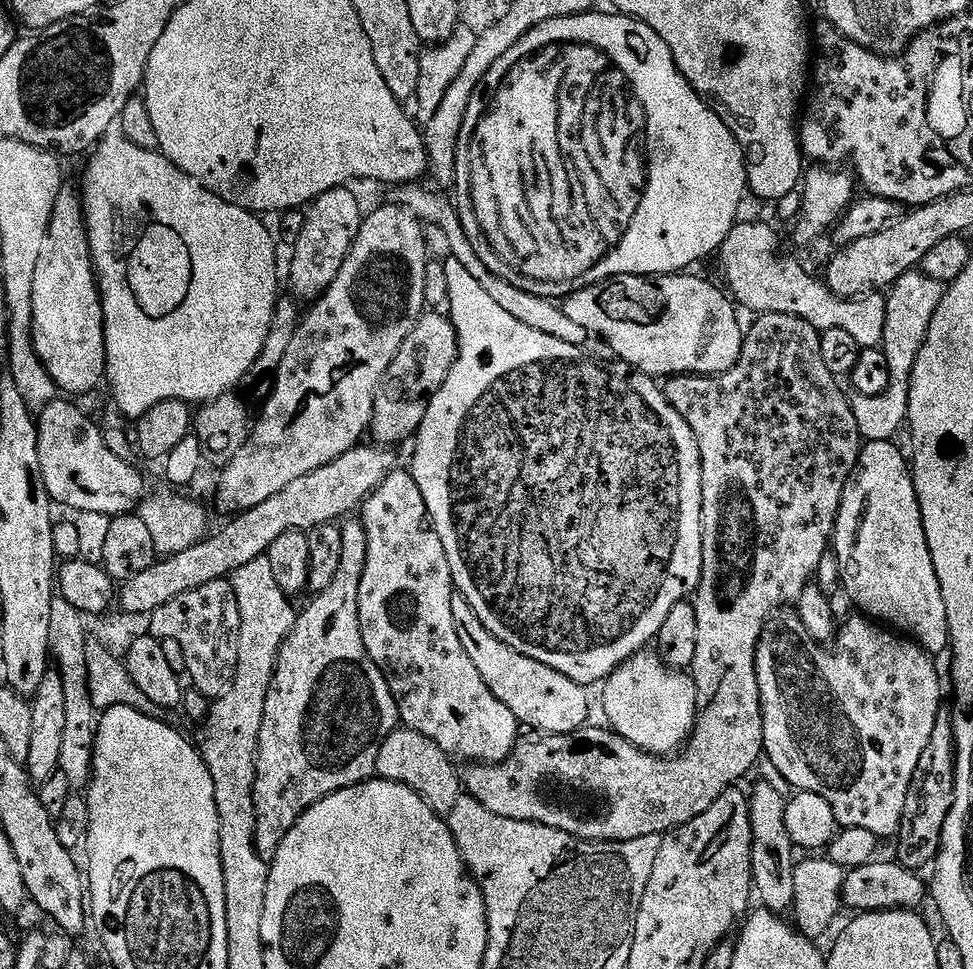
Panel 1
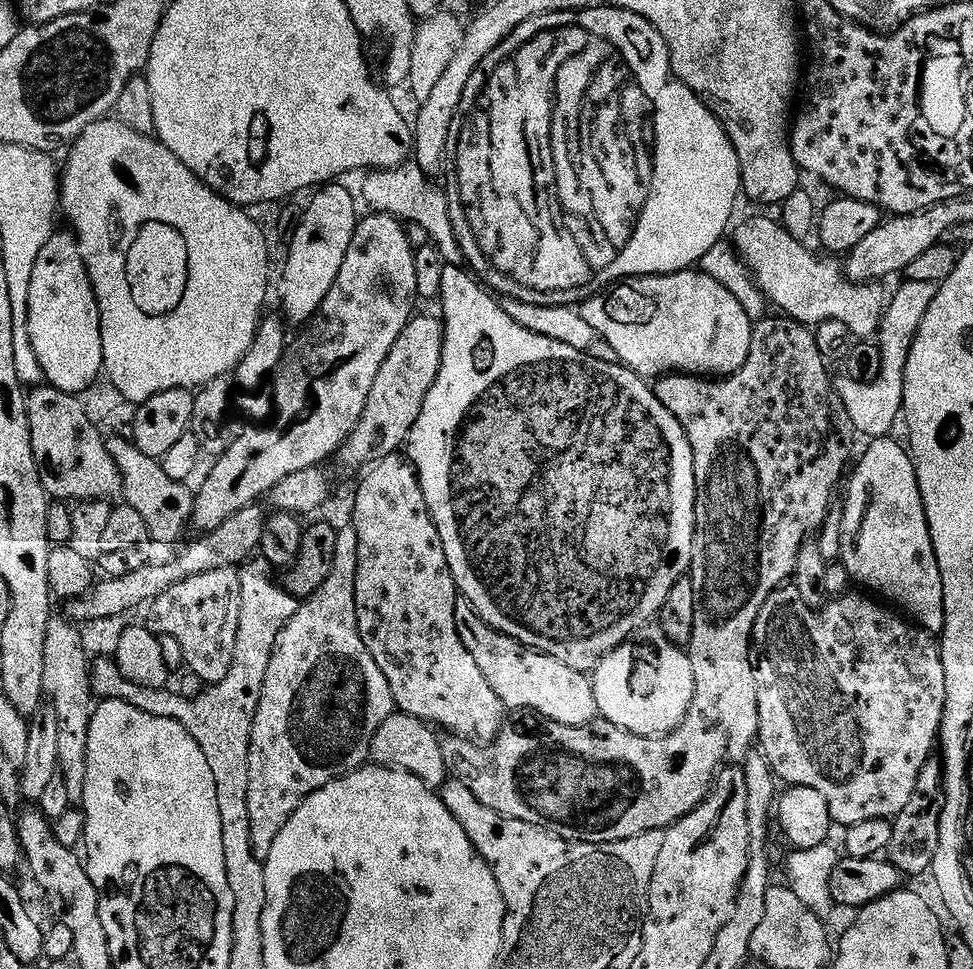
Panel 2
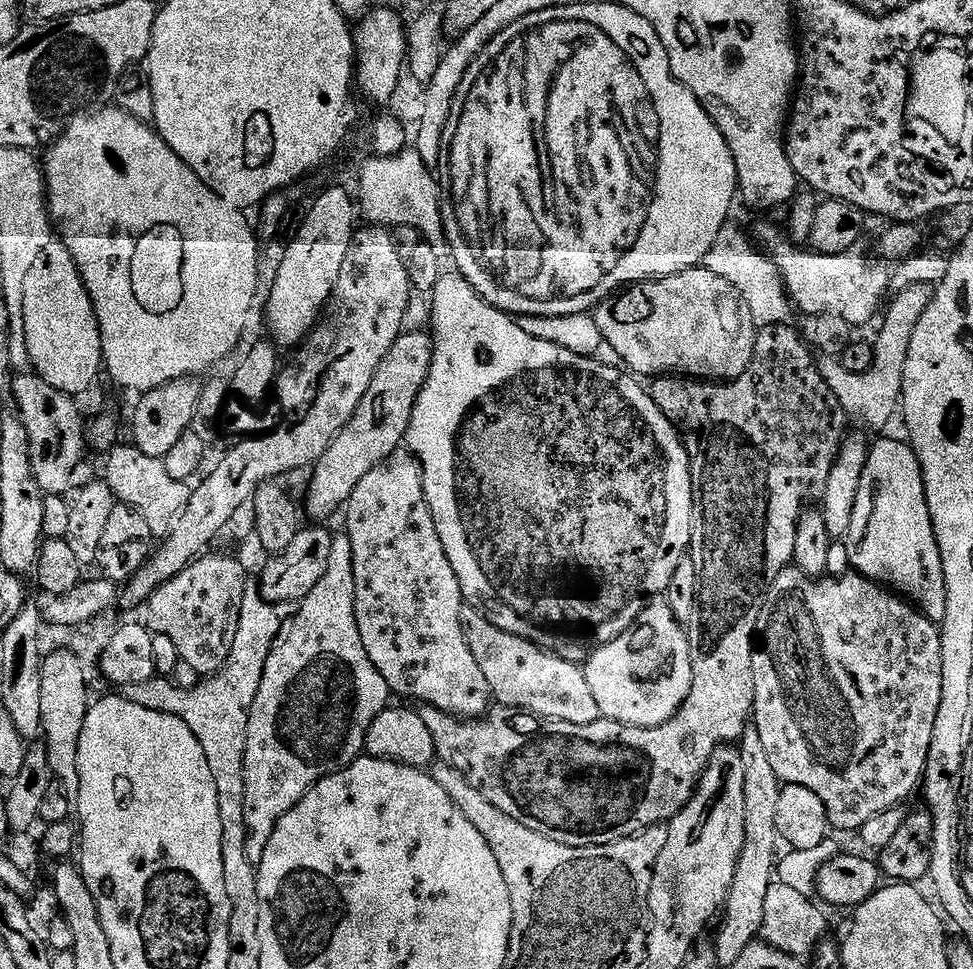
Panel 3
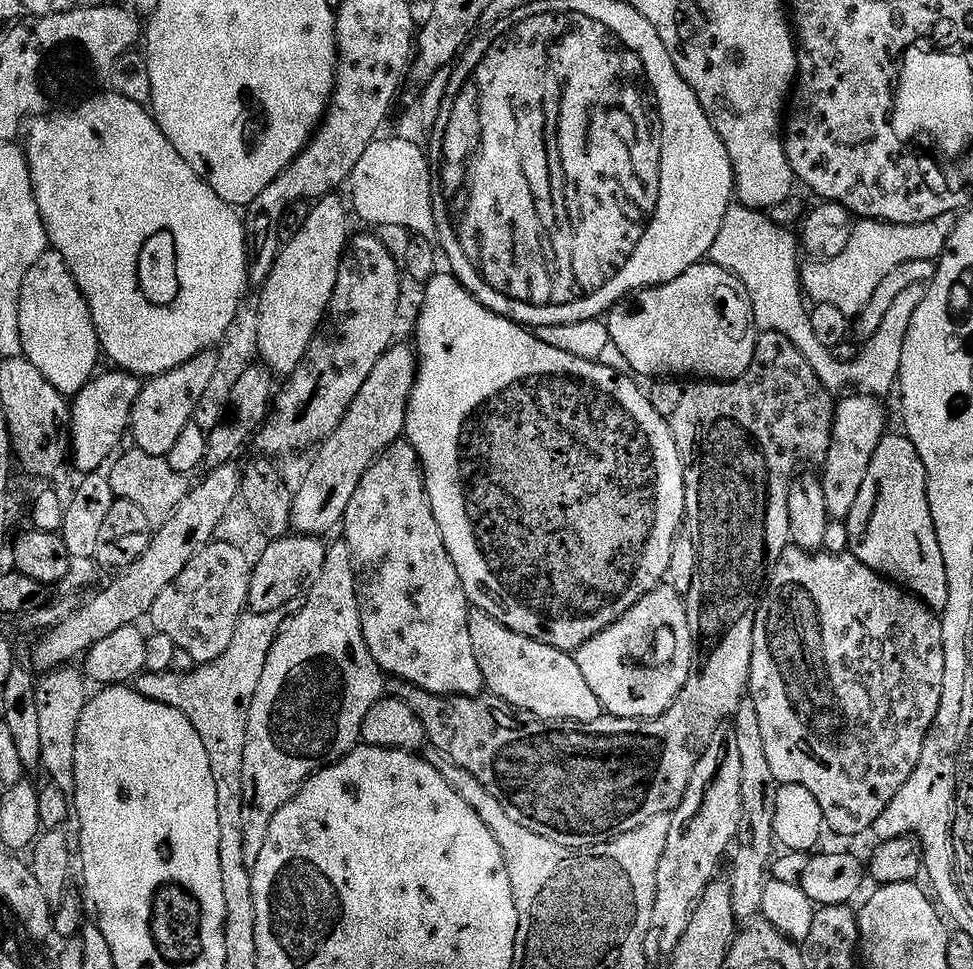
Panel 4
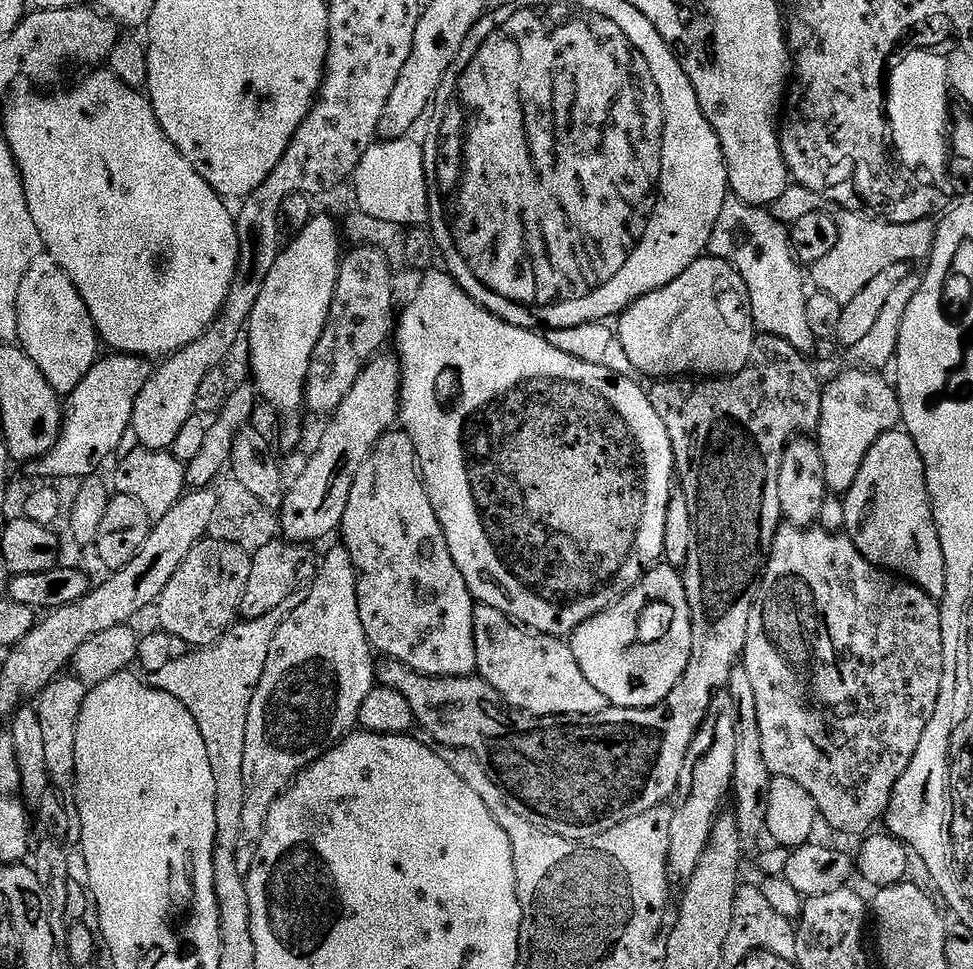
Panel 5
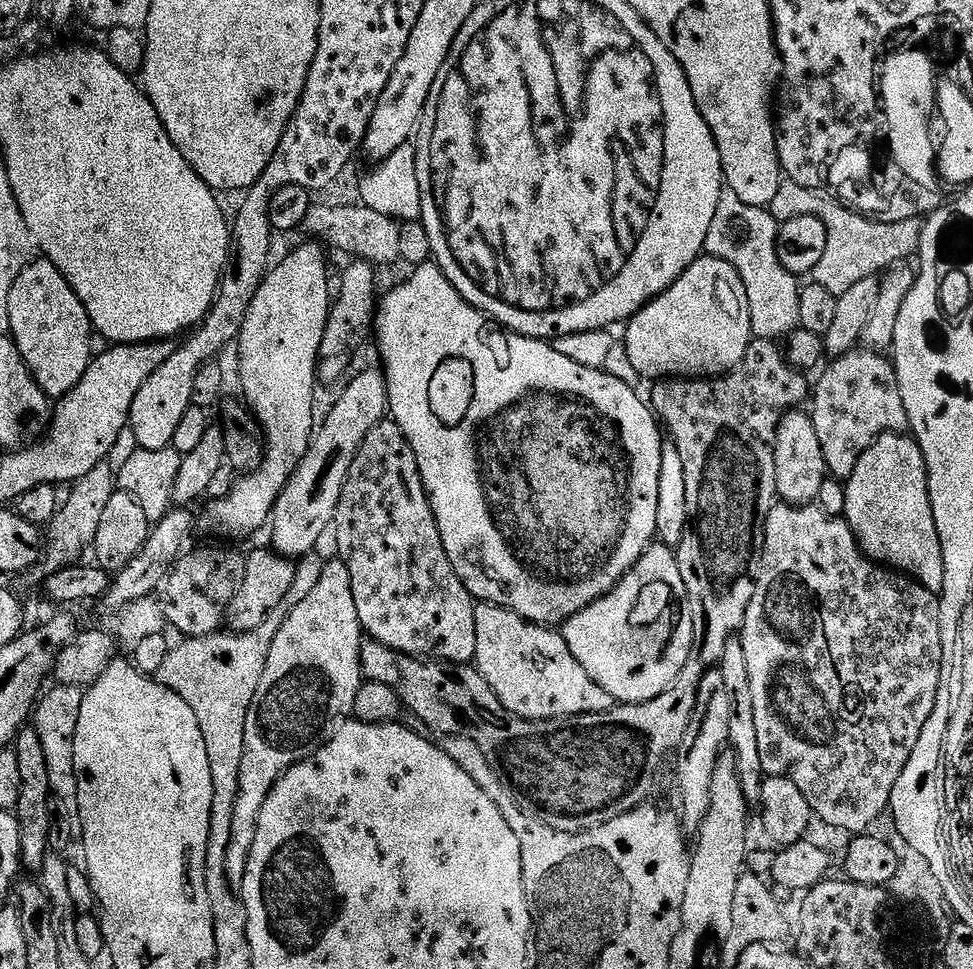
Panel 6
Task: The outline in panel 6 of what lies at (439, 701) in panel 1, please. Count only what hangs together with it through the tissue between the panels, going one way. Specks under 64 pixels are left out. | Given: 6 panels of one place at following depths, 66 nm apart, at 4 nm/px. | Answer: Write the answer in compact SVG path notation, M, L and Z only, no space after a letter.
M386 418L370 434L366 436L354 462L348 471L346 486L342 492L340 505L336 511L334 521L334 533L336 532L336 548L339 559L350 570L352 589L354 590L354 606L358 606L358 618L360 627L371 639L390 646L395 652L401 652L407 656L418 656L429 662L447 662L449 664L468 664L476 658L476 604L474 598L466 590L466 586L458 578L450 558L446 554L446 546L442 546L442 534L436 525L436 519L432 513L432 507L428 501L428 495L424 489L424 483L418 470L418 458L414 458L414 450L402 434L402 430L396 425L396 421Z

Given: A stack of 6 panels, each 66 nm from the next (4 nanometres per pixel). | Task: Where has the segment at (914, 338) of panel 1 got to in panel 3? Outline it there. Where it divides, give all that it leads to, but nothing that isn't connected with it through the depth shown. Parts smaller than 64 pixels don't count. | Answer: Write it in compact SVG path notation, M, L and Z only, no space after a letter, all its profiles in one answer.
M931 284L906 286L906 290L895 293L883 313L884 325L880 328L880 337L874 340L876 353L872 369L862 375L854 374L842 366L835 356L821 355L818 363L824 381L834 390L834 398L844 407L853 421L861 420L868 428L884 428L892 420L892 415L897 415L902 404L904 390L904 375L906 374L906 354L910 354L910 338L914 329L918 327L918 318L926 314L926 306L930 306L932 293Z

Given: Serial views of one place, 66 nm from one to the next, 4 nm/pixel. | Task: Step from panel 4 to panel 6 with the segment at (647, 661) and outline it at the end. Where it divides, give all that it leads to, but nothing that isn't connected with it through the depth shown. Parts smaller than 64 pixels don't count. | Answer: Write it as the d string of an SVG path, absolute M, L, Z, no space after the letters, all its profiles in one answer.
M656 542L645 552L640 561L620 580L613 592L608 592L600 600L595 600L586 610L564 621L562 635L570 654L620 704L645 704L658 694L672 687L680 679L682 670L692 653L694 639L694 618L692 617L692 599L688 596L688 587L678 570L676 552Z

